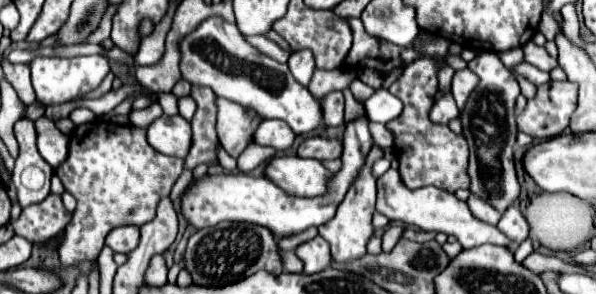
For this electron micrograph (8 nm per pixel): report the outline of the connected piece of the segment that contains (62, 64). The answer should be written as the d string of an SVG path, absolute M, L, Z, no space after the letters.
M87 55L87 57L35 57L31 63L31 81L37 93L37 101L43 105L57 105L71 101L91 89L95 89L105 75L109 73L109 61L103 55Z

